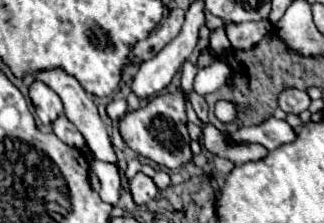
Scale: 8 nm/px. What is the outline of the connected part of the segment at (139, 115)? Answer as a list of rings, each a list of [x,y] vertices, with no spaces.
[[[159,94],[151,98],[143,108],[127,112],[121,120],[121,136],[135,154],[163,168],[179,168],[193,162],[193,152],[189,148],[191,136],[187,130],[187,108],[179,94]]]

